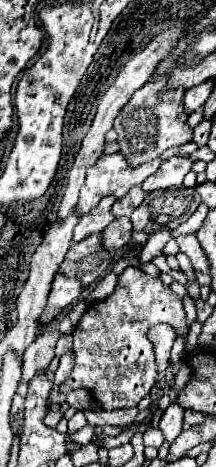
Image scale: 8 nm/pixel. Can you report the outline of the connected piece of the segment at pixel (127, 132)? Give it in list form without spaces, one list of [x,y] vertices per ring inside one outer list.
[[[166,77],[150,79],[132,99],[122,107],[118,117],[114,119],[114,129],[118,133],[120,153],[130,159],[130,163],[146,163],[156,159],[160,153],[174,145],[182,145],[192,139],[192,129],[186,125],[188,115],[182,111],[182,95],[184,89],[168,91],[158,95],[166,85]]]

